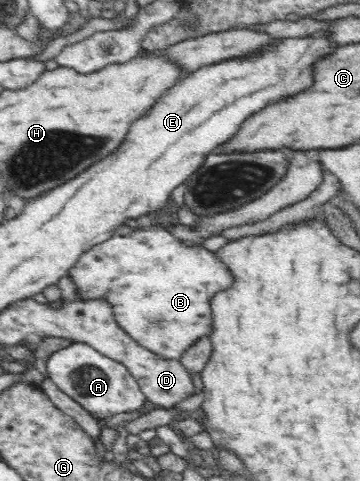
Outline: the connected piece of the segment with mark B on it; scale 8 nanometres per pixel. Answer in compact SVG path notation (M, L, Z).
M140 221L140 228L121 224L113 236L85 252L67 276L74 283L79 301L107 300L113 306L113 315L122 330L150 352L164 359L182 360L182 356L196 344L196 340L209 338L210 316L206 316L206 296L226 288L230 276L222 264L214 264L210 250L200 245L187 246L172 233L164 232L160 226Z

